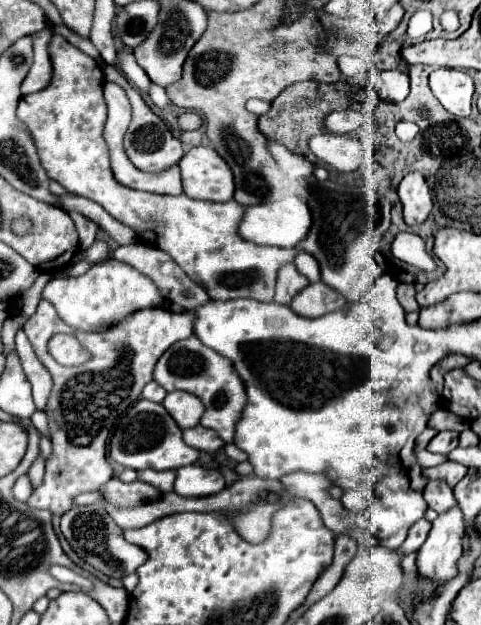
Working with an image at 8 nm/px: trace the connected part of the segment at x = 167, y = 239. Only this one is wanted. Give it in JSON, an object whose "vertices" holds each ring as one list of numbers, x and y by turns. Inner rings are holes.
{"vertices":[[59,34,53,36,49,52,53,62,51,84,41,92,23,96,17,108,17,118,27,126,47,176,59,182,67,192,101,204,115,220,167,252,193,282,205,288,209,298,253,298,259,302,273,302,277,270,281,264,291,262,297,250,245,242,237,234,243,206,235,200,209,202,193,200,185,194,167,196,121,186,113,178,107,146,103,142,107,104,103,98,105,76,101,66]]}

